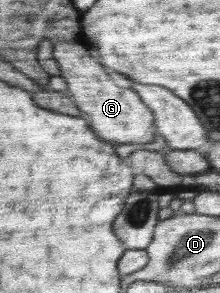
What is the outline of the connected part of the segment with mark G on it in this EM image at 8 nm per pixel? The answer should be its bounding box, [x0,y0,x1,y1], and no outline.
[52,39,158,145]

